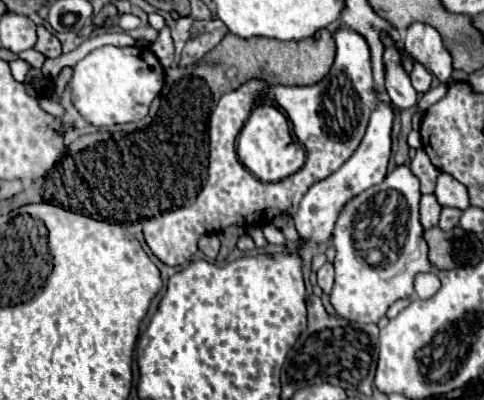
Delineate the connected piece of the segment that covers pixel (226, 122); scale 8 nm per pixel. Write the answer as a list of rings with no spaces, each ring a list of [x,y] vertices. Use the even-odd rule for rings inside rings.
[[[347,27],[339,29],[333,39],[337,43],[337,55],[331,67],[333,75],[329,73],[323,81],[311,87],[285,87],[271,85],[265,79],[249,79],[219,99],[209,119],[209,177],[195,203],[142,220],[147,245],[165,265],[187,265],[197,253],[199,237],[205,233],[219,233],[231,225],[241,223],[245,227],[265,225],[283,213],[295,215],[297,205],[307,189],[335,173],[355,153],[365,135],[369,115],[377,99],[371,75],[369,47],[359,33]],[[259,103],[273,103],[279,107],[289,117],[295,139],[307,151],[305,165],[297,173],[277,183],[263,183],[249,171],[243,171],[243,165],[235,153],[237,135],[253,107]]]

